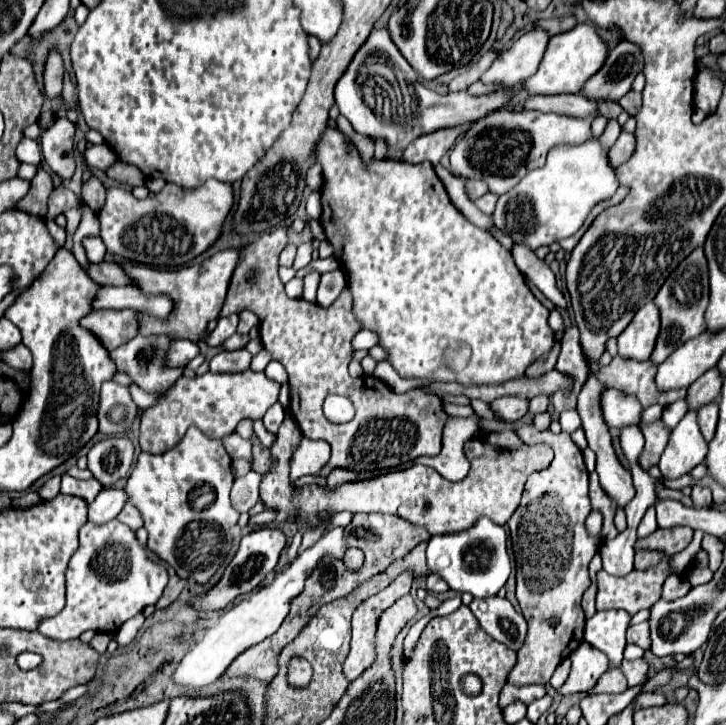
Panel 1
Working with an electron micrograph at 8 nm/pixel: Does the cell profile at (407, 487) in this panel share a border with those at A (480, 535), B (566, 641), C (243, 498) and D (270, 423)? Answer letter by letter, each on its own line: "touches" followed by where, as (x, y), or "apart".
A: touches (471, 526)
B: touches (532, 472)
C: touches (259, 488)
D: touches (281, 424)

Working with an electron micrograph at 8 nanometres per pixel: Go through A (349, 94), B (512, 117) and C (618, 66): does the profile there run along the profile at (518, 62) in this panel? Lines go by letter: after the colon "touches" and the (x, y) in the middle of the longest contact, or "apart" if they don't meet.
A: touches (511, 86)
B: apart
C: apart

